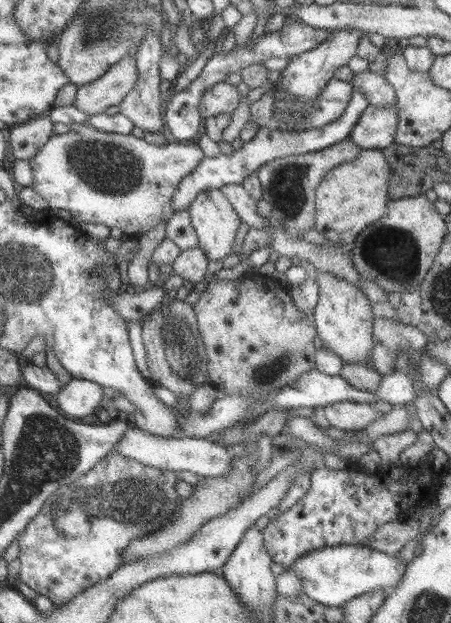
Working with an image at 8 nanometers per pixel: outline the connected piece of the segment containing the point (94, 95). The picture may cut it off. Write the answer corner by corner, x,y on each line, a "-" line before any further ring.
128,55
114,63
95,81
76,86
72,106
87,115
101,113
118,103
132,89
137,79
134,56

